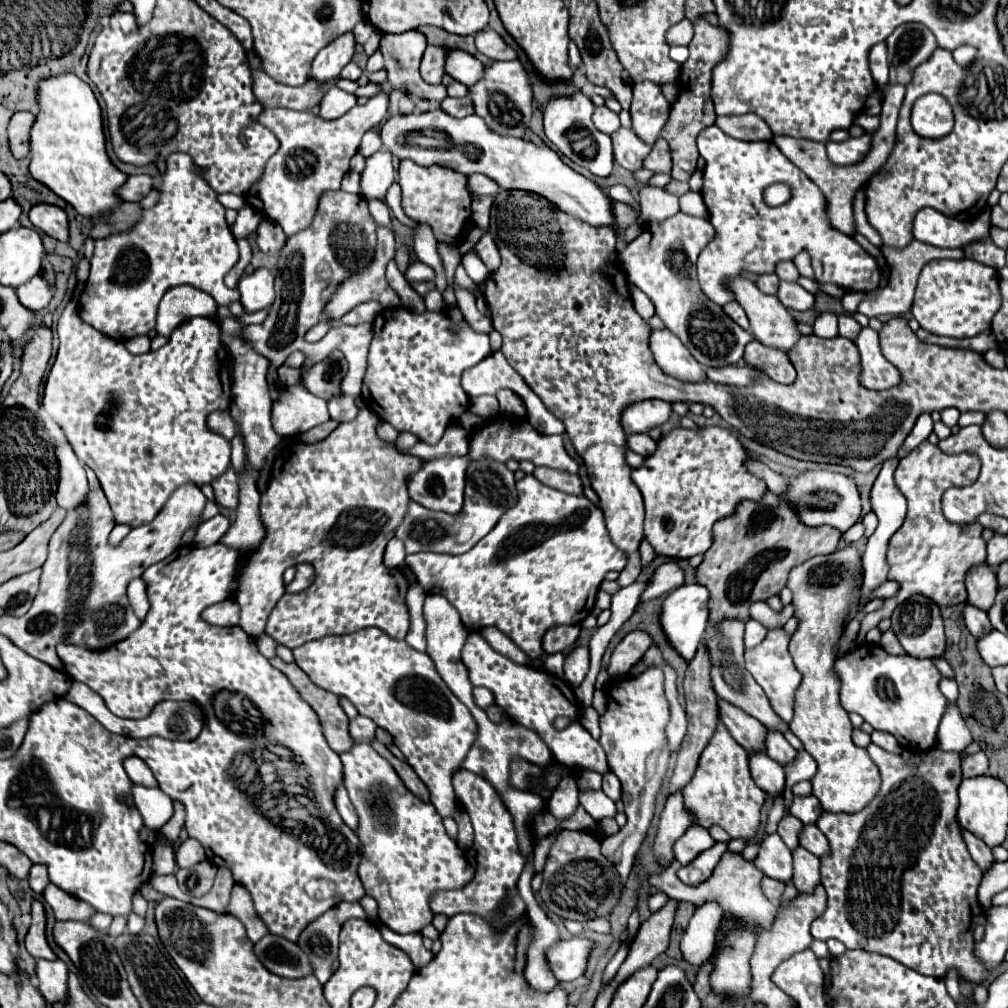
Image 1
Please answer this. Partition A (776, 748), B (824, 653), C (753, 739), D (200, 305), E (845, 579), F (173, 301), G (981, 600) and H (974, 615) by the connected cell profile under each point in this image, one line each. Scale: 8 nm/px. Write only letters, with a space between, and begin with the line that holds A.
A
B E
C
D F
G
H

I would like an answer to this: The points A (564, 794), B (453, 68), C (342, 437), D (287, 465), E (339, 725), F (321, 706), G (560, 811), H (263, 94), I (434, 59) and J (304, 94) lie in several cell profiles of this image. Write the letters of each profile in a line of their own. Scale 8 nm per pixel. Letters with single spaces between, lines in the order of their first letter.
A G
B
C D
E F
H J
I

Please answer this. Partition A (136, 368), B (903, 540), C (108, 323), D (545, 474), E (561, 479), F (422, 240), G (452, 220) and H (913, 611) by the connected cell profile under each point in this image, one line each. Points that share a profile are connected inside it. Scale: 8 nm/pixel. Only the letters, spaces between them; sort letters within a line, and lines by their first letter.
A
B
C
D E
F
G
H

